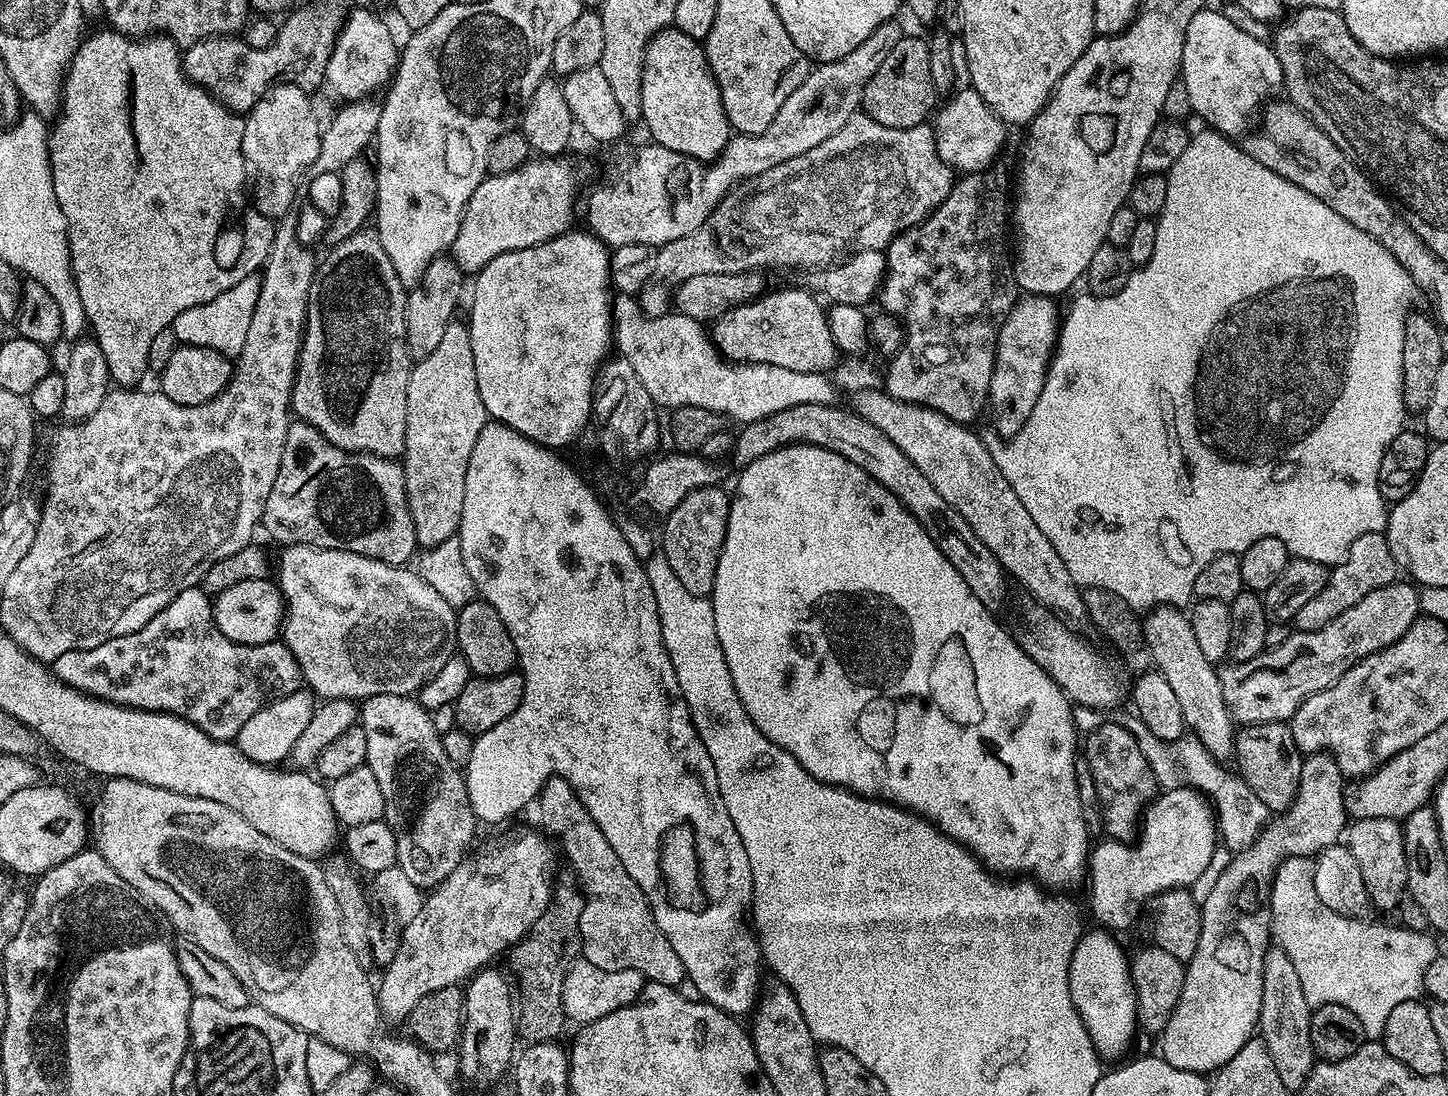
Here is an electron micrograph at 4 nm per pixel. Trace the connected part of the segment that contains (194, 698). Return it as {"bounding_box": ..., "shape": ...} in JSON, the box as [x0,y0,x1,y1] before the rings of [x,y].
{"bounding_box":[50,586,302,742],"shape":[[[199,586],[182,590],[182,594],[178,594],[178,598],[169,602],[161,612],[154,614],[142,630],[122,638],[110,638],[110,642],[102,642],[102,646],[70,650],[51,661],[50,667],[62,682],[74,686],[79,692],[127,708],[145,708],[147,712],[168,712],[172,716],[181,716],[212,739],[229,742],[235,741],[246,718],[272,700],[297,691],[302,684],[298,662],[283,642],[246,646],[230,642],[226,634],[219,632],[212,617],[209,593]]]}

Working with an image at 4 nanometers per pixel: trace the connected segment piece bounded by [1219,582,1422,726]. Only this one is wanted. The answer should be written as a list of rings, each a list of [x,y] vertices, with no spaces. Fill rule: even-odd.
[[[1407,583],[1387,584],[1382,586],[1382,590],[1366,594],[1362,602],[1350,606],[1346,614],[1338,614],[1334,622],[1326,622],[1322,630],[1293,631],[1286,642],[1269,647],[1249,661],[1225,663],[1219,674],[1222,698],[1226,698],[1232,719],[1240,726],[1291,721],[1306,698],[1338,682],[1338,678],[1342,678],[1342,674],[1362,658],[1398,642],[1422,614],[1417,585]]]

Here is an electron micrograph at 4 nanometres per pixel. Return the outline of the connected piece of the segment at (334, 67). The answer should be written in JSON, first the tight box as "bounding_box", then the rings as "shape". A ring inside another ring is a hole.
{"bounding_box":[324,6,398,102],"shape":[[[359,6],[353,7],[351,11],[349,11],[348,15],[344,18],[344,27],[340,29],[339,34],[336,36],[336,41],[334,42],[334,50],[330,54],[330,62],[326,66],[326,74],[324,75],[327,87],[332,87],[334,91],[337,92],[338,95],[341,96],[341,101],[351,102],[353,100],[363,100],[365,98],[375,97],[377,94],[376,91],[383,89],[385,85],[392,80],[394,73],[396,71],[396,66],[398,63],[398,44],[396,48],[396,40],[392,37],[392,32],[387,28],[386,25],[383,24],[382,21],[379,20],[378,17],[375,16],[374,13],[371,12],[368,8],[359,8]]]}

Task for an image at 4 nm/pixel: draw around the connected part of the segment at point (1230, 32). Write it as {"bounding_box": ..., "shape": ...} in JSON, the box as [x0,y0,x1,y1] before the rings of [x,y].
{"bounding_box":[1179,7,1284,138],"shape":[[[1204,7],[1201,12],[1194,14],[1194,18],[1190,18],[1190,26],[1186,26],[1186,42],[1182,46],[1182,58],[1180,59],[1180,74],[1179,79],[1186,86],[1186,94],[1190,94],[1190,106],[1195,115],[1200,115],[1205,120],[1209,129],[1220,132],[1222,135],[1229,138],[1240,138],[1249,131],[1248,123],[1252,120],[1252,115],[1259,113],[1273,98],[1281,95],[1284,88],[1284,71],[1276,57],[1276,49],[1271,43],[1259,40],[1258,38],[1250,38],[1250,34],[1244,33],[1243,30],[1238,30],[1238,26],[1234,26],[1234,22],[1230,22],[1230,18],[1226,18],[1223,11],[1216,10],[1211,12],[1211,7]]]}

